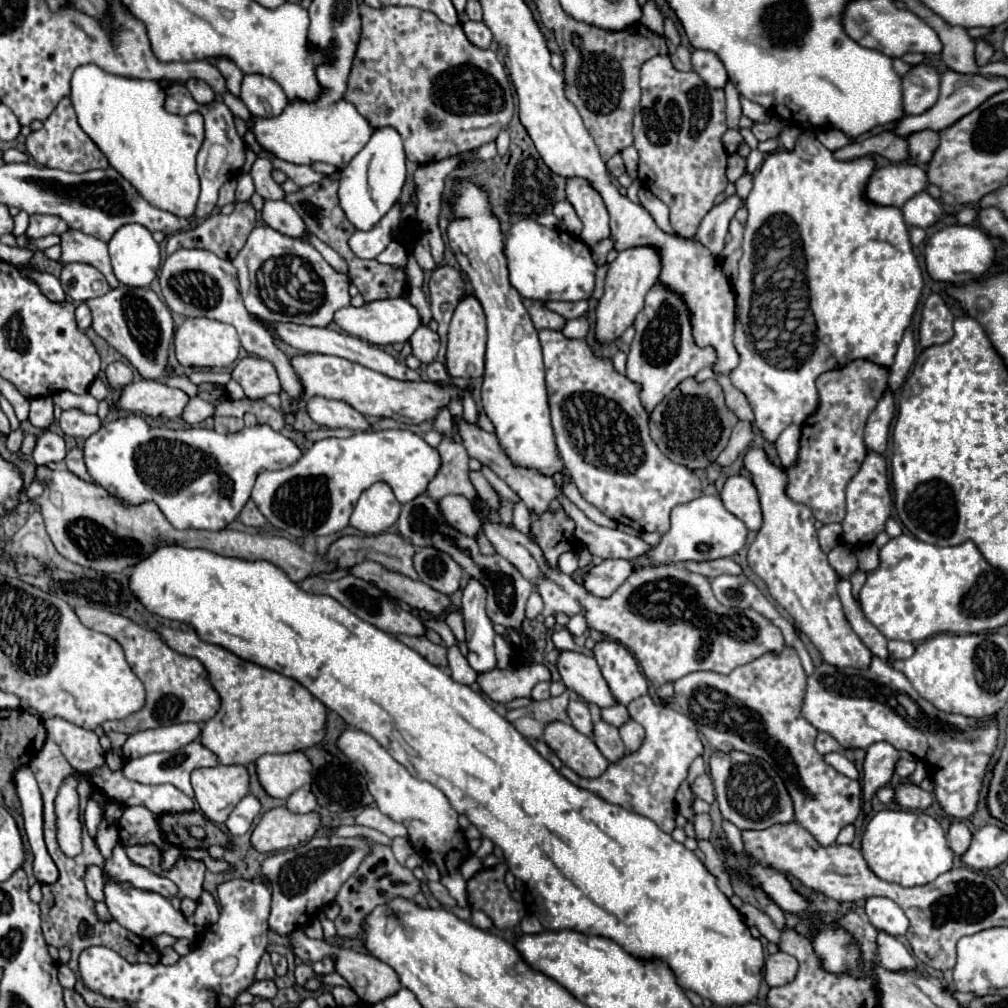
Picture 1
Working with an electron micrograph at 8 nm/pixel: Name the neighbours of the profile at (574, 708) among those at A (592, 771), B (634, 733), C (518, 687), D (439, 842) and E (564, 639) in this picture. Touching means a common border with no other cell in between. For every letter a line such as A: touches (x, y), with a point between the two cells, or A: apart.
A: touches (579, 731)
B: apart
C: apart
D: apart
E: apart

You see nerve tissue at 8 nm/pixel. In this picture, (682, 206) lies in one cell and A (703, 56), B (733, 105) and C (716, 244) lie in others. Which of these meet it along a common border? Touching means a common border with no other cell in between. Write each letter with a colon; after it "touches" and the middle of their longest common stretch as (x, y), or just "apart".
A: touches (705, 81)
B: touches (725, 108)
C: touches (702, 219)

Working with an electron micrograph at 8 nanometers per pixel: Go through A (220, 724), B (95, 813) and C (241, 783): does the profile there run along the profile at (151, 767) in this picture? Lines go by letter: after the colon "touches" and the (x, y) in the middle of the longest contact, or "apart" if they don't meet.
A: touches (209, 750)
B: apart
C: touches (191, 774)

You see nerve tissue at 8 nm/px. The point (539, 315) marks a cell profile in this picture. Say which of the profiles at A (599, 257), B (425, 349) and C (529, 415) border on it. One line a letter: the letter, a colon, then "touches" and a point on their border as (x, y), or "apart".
A: apart
B: apart
C: touches (529, 315)

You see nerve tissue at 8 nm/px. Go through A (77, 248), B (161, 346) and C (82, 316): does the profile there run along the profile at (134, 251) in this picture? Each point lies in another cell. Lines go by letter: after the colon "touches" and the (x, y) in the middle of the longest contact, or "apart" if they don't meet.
A: touches (111, 264)
B: touches (135, 287)
C: apart

